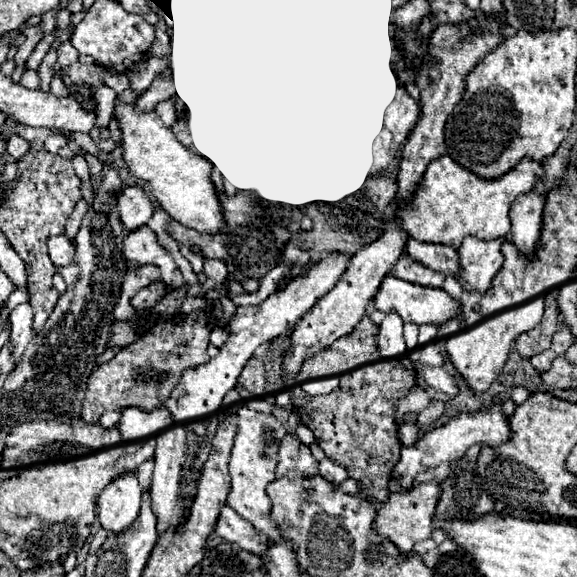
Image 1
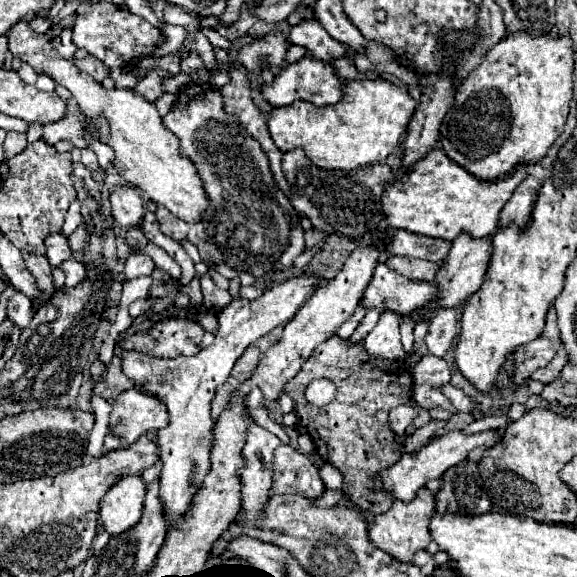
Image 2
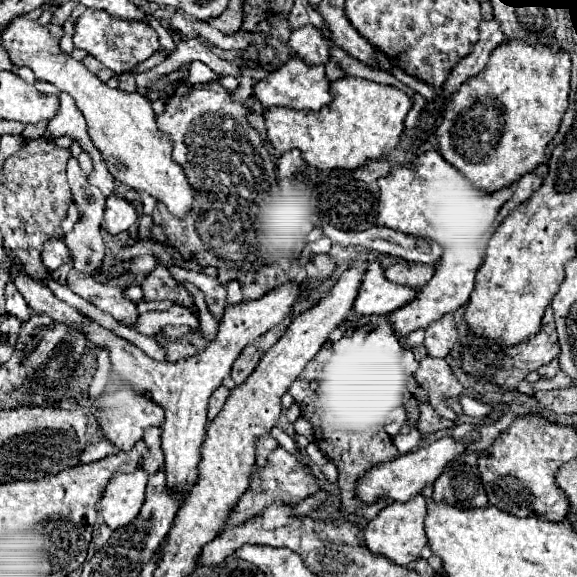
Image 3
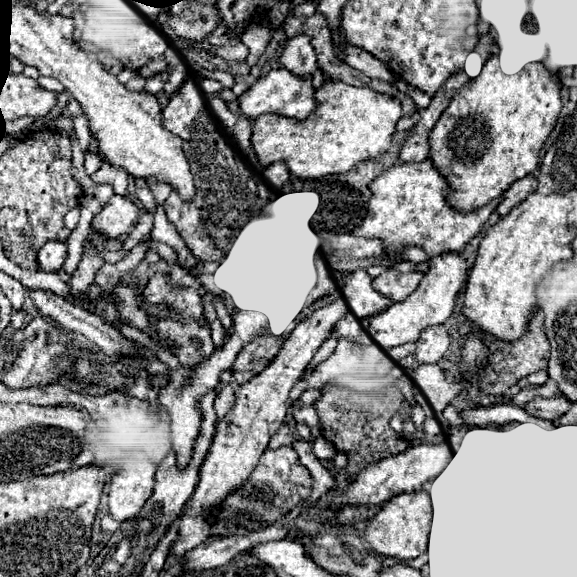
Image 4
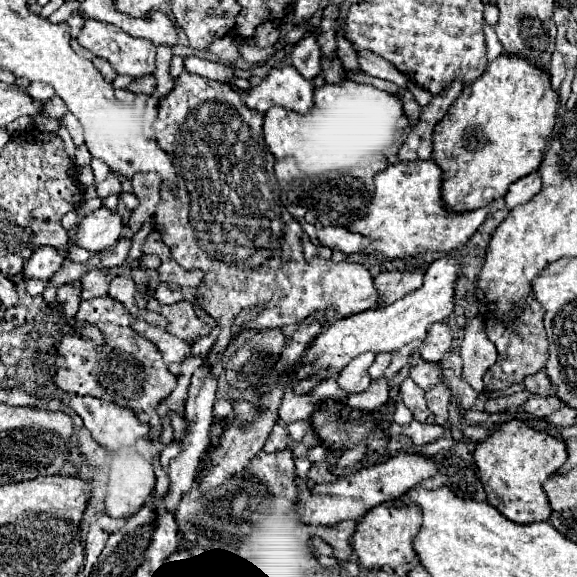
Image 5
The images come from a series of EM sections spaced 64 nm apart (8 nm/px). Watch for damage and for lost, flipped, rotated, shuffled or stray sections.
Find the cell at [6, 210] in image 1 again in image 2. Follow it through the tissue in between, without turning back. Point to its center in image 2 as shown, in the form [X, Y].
[30, 203]

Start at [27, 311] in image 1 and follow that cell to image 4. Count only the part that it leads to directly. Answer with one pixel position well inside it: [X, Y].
[15, 291]

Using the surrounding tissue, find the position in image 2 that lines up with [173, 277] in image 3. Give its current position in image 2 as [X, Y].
[173, 277]

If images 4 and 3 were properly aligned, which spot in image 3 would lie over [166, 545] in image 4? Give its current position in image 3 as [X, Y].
[161, 549]

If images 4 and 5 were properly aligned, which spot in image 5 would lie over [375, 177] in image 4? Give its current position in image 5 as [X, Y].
[382, 172]

